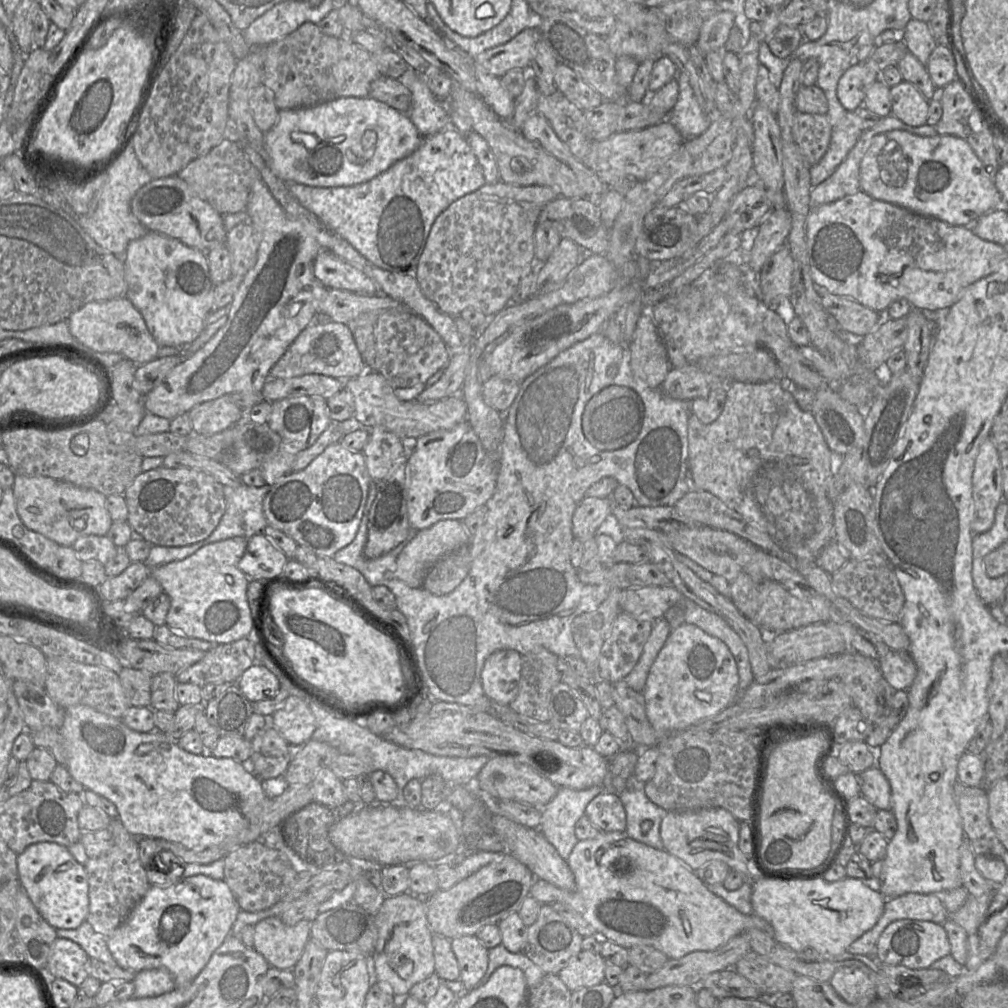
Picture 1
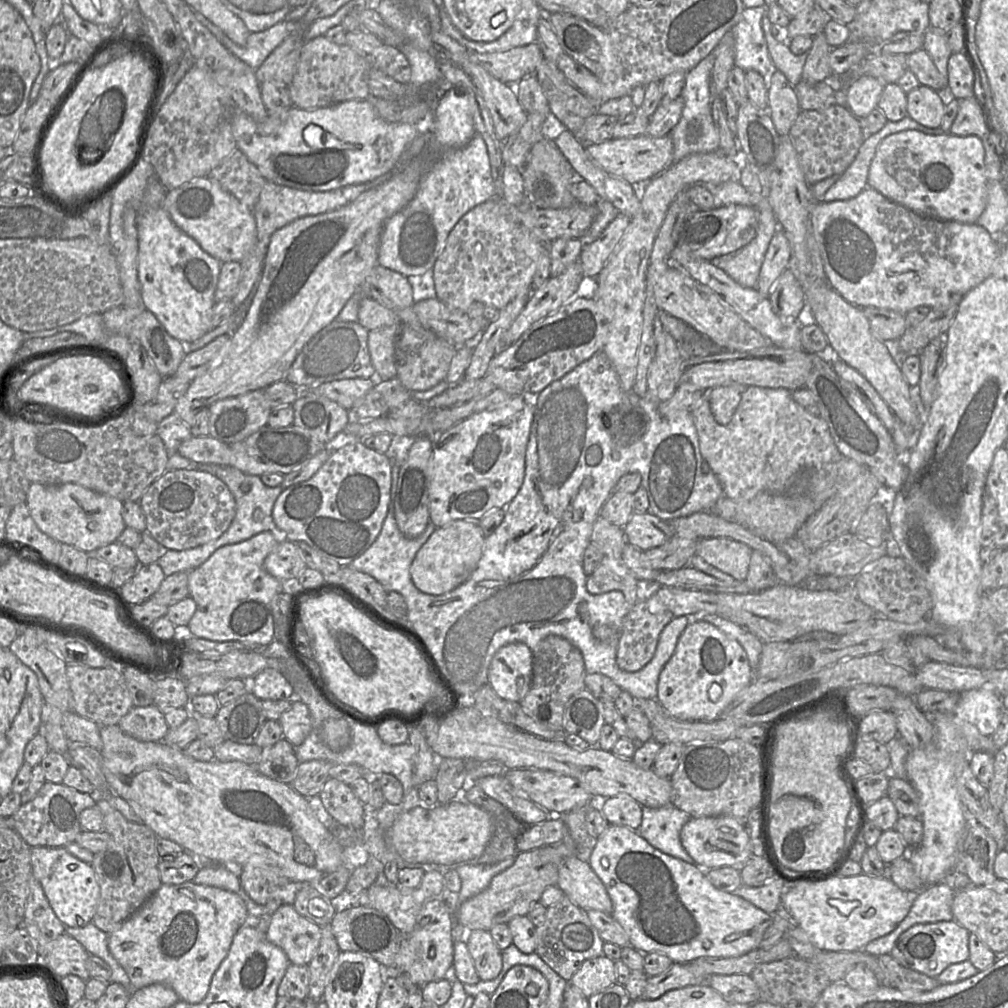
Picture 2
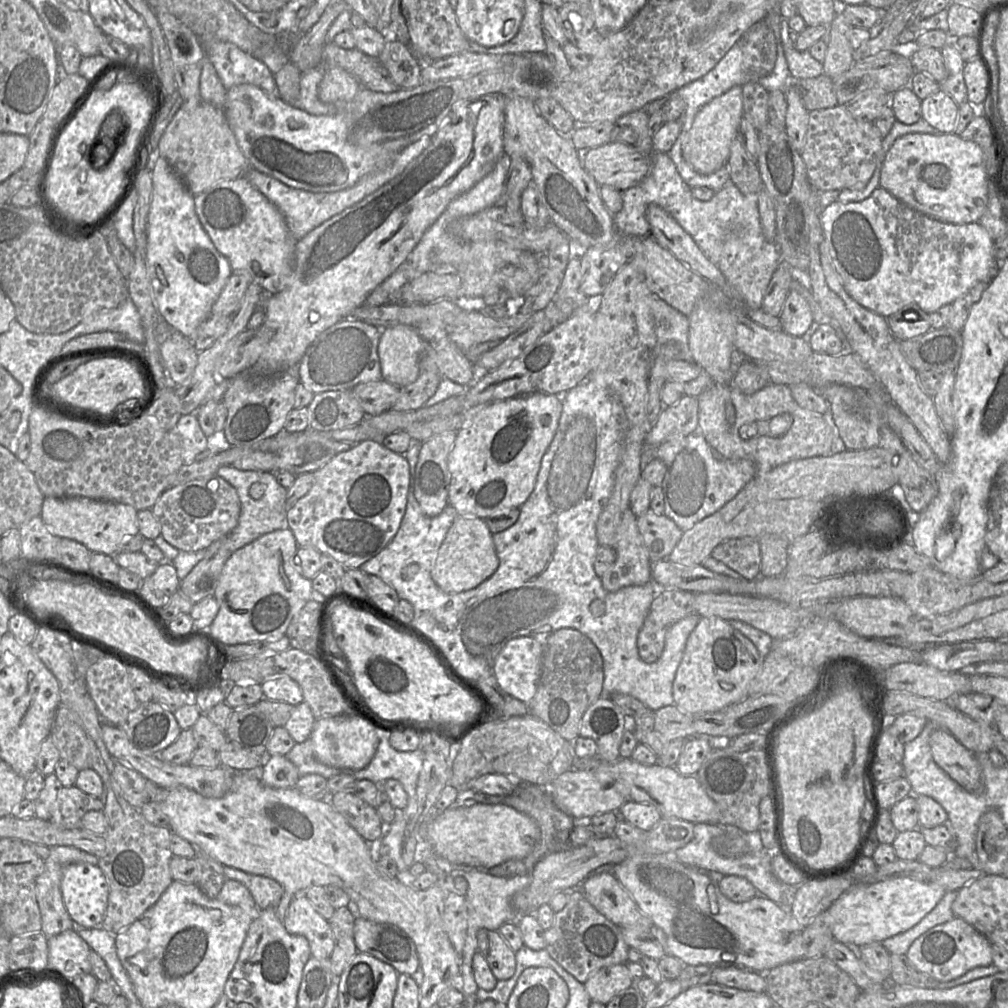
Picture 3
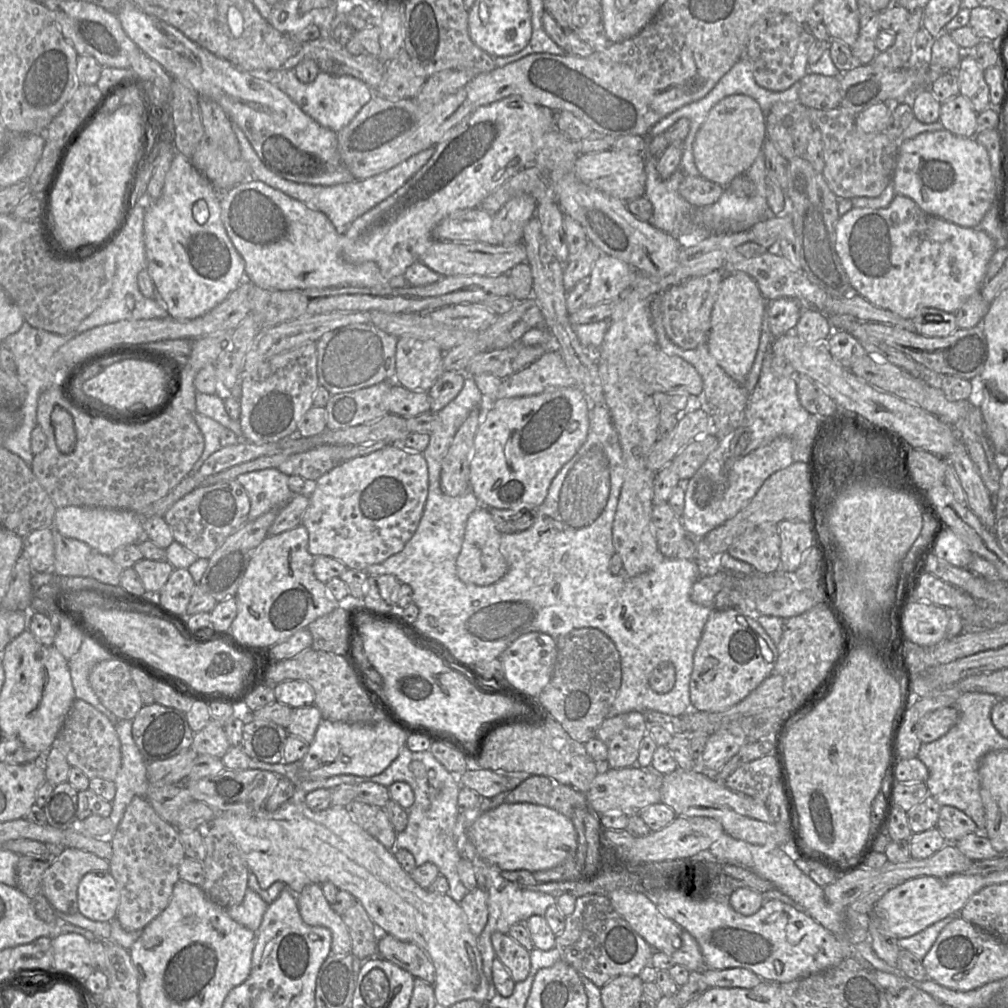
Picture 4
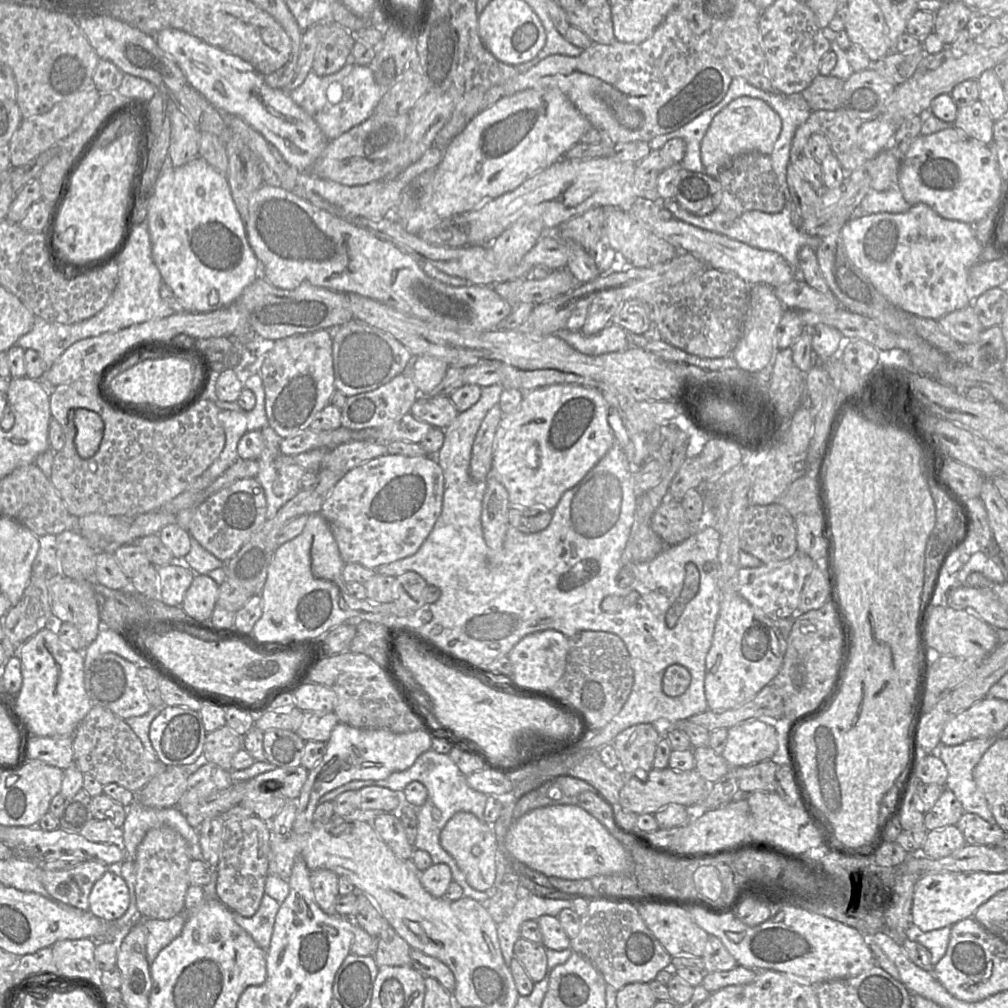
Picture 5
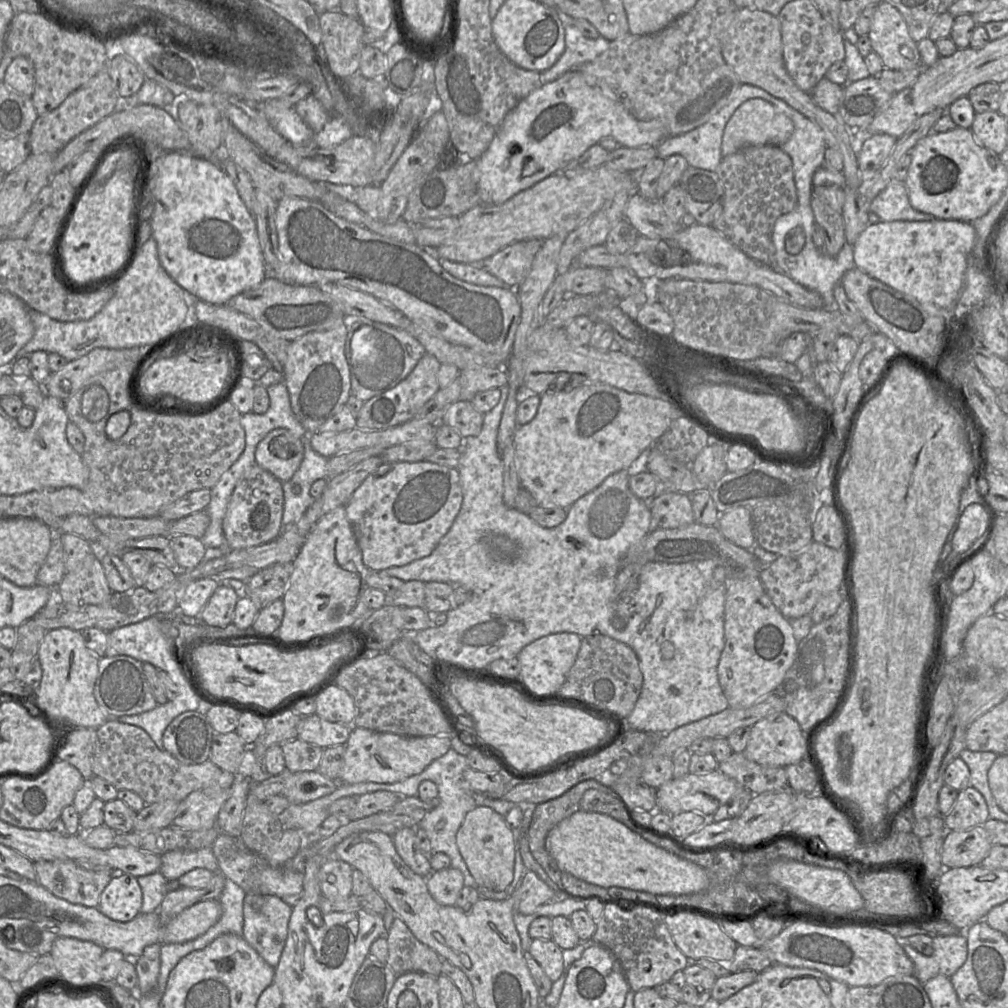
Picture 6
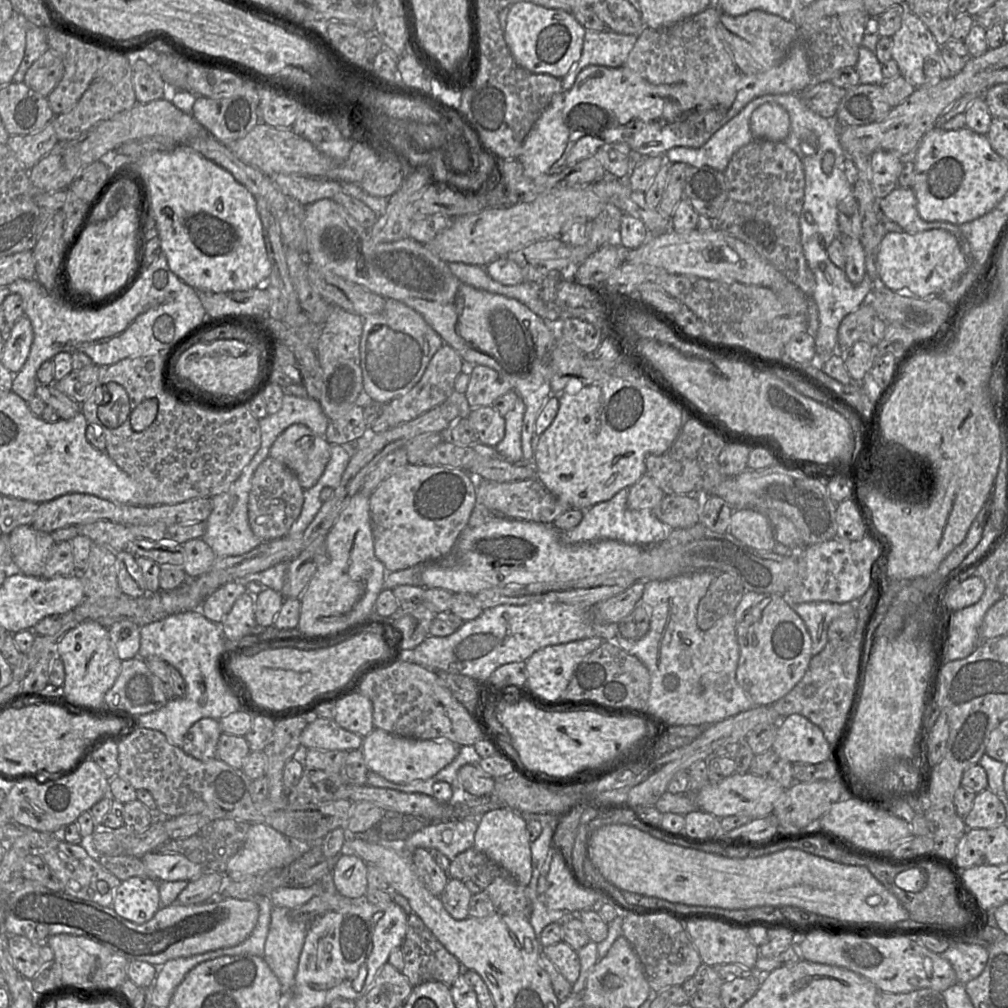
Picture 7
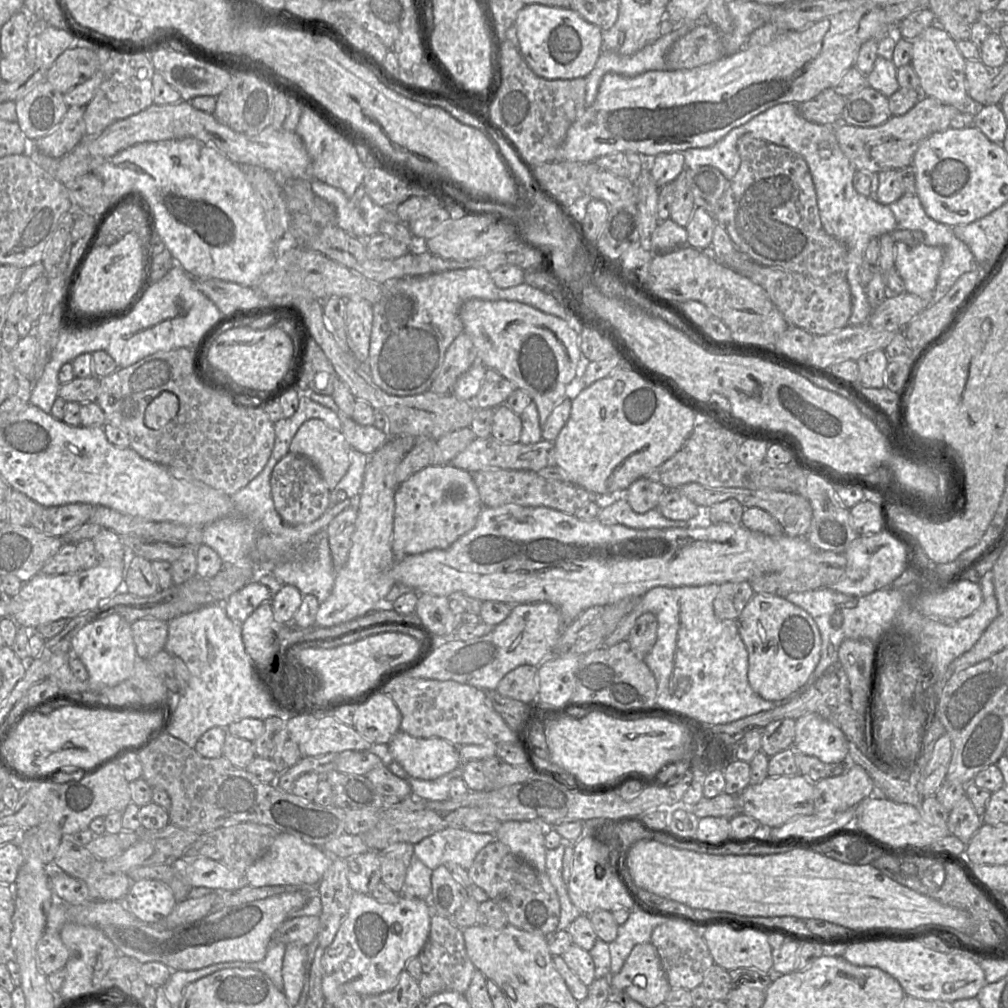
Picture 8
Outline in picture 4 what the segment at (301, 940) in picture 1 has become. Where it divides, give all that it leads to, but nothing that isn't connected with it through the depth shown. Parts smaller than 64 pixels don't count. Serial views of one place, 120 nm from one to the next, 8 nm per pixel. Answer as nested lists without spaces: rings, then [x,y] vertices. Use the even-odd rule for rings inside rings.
[[[310,884],[297,895],[297,903],[302,920],[310,926],[322,926],[332,935],[331,953],[351,954],[351,939],[341,915],[332,909],[325,898],[321,884]]]

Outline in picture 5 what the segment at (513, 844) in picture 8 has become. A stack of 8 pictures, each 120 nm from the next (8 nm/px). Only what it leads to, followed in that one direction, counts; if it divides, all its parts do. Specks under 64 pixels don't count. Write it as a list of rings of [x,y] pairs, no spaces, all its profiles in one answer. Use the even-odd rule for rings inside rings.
[[[457,812],[442,829],[440,843],[454,858],[471,887],[478,891],[486,891],[494,887],[498,841],[492,824],[483,821],[471,812]]]

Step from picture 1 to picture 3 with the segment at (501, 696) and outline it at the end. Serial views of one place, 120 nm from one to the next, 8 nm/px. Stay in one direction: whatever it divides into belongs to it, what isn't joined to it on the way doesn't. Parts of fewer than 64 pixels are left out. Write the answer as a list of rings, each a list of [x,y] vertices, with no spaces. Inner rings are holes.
[[[528,636],[510,640],[498,653],[492,671],[501,688],[528,704],[541,675],[543,645]]]

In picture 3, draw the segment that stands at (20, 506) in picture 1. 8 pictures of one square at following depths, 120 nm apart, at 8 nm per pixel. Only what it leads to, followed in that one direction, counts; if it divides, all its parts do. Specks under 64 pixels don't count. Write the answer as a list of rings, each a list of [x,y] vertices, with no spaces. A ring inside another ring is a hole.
[[[45,497],[40,517],[47,529],[54,536],[79,542],[92,553],[114,556],[121,552],[121,546],[127,539],[139,534],[137,512],[132,506],[118,502],[101,501],[84,497]]]

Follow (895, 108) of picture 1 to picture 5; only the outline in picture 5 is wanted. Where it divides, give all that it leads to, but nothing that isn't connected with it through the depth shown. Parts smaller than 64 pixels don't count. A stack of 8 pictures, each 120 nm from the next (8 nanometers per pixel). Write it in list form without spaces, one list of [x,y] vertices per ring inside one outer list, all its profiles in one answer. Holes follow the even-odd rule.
[[[981,101],[959,107],[953,125],[986,145],[994,140],[994,119]]]

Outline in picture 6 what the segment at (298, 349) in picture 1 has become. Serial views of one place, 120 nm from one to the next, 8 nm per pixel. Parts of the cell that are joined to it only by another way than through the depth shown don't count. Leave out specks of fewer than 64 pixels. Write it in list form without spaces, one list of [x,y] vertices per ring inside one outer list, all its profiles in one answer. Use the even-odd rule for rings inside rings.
[[[347,315],[345,356],[349,367],[351,395],[366,401],[395,387],[414,369],[426,354],[424,346],[407,331],[370,320]]]

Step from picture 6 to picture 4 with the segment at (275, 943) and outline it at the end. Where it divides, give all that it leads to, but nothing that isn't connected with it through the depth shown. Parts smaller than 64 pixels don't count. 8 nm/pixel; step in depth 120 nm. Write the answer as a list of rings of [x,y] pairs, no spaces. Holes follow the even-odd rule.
[[[247,889],[243,901],[226,910],[235,922],[256,933],[268,906],[256,892]]]

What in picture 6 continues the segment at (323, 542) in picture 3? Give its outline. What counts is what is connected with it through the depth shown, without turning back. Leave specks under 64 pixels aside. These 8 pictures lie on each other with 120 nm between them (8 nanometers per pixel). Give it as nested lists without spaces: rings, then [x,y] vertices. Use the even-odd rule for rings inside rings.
[[[419,461],[419,462],[396,462],[391,463],[389,471],[383,475],[378,476],[376,474],[368,476],[362,484],[352,494],[348,503],[344,506],[346,510],[347,518],[351,524],[357,543],[362,552],[363,563],[371,571],[381,571],[386,568],[394,566],[404,566],[415,560],[429,556],[436,548],[442,537],[451,528],[457,514],[460,511],[463,501],[462,488],[460,483],[459,472],[456,468],[446,467],[433,463],[430,461]]]

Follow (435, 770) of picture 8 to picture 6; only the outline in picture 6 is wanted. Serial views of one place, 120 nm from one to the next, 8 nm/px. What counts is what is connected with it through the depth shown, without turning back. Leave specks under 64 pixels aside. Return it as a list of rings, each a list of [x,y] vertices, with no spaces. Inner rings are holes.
[[[352,727],[345,744],[345,760],[338,780],[339,784],[359,782],[394,783],[420,774],[428,765],[451,749],[451,738],[404,736],[368,728]]]

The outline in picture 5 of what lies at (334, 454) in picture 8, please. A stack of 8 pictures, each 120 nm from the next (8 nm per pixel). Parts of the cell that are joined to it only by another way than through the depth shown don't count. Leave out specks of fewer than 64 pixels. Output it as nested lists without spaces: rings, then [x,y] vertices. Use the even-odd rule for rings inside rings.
[[[269,426],[245,433],[238,441],[237,455],[242,460],[274,460],[282,438]]]

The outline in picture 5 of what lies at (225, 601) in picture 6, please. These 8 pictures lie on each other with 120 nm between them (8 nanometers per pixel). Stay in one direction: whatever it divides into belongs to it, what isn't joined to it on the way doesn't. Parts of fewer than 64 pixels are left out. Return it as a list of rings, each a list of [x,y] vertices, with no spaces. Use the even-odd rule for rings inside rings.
[[[195,574],[181,608],[192,620],[206,623],[216,607],[218,586],[207,575]]]

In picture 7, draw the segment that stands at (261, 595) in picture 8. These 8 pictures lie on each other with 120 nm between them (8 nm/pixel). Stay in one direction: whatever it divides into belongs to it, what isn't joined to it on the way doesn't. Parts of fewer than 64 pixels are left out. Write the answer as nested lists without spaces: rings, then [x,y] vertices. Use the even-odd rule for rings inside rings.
[[[226,583],[206,597],[198,609],[208,620],[221,623],[231,611],[235,601],[245,593],[247,589],[244,584]]]

